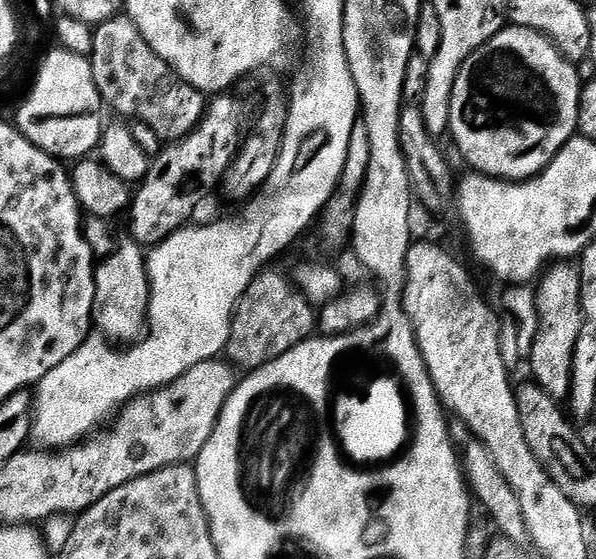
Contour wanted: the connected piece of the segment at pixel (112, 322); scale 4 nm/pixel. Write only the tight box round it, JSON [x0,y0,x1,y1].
[94,238,150,346]

